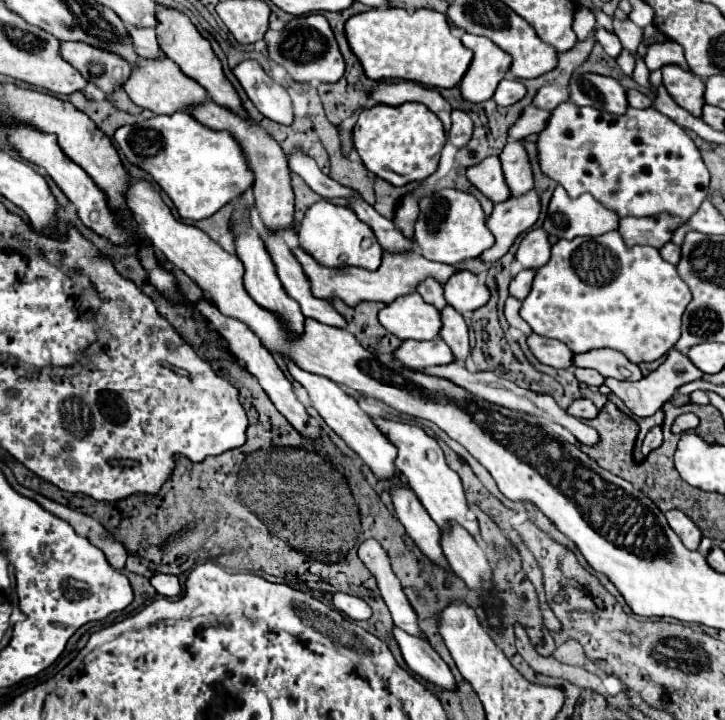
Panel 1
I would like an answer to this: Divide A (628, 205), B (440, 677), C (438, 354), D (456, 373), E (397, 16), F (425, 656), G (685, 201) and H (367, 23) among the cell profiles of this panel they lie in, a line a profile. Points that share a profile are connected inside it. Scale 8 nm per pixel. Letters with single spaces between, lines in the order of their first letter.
A G
B F
C
D
E H

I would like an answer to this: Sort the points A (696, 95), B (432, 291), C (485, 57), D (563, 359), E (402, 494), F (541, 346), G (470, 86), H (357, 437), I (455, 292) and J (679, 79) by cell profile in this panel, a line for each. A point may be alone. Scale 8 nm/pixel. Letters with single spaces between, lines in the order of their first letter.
A J
B
C G
D F
E
H
I

